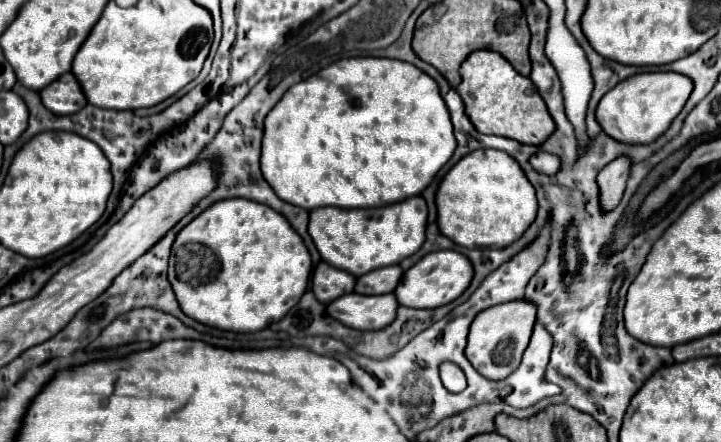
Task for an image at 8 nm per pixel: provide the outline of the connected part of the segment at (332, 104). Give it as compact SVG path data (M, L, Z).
M357 56L357 58L341 58L319 72L311 74L309 78L301 80L297 86L291 86L283 98L273 106L273 110L265 118L265 132L263 132L263 150L261 150L261 172L263 178L269 182L269 186L275 190L275 194L291 202L295 206L301 206L305 210L313 210L319 206L337 206L337 208L371 208L371 206L387 206L401 202L411 196L419 196L435 178L439 168L453 156L455 152L455 136L453 136L453 124L449 118L449 110L439 94L437 84L433 78L429 78L423 70L417 70L417 66L409 66L401 60L389 60L389 58L373 58L373 56Z

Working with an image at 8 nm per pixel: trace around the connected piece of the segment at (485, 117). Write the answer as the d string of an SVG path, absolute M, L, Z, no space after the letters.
M477 50L461 64L461 84L457 94L465 102L465 114L481 134L495 134L517 140L521 144L543 144L555 130L543 98L537 94L533 82L515 72L515 68L493 50Z

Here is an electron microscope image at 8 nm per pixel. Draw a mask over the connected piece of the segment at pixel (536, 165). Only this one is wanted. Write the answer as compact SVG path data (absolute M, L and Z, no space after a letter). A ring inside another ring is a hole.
M537 152L529 158L529 164L533 166L533 170L541 172L541 174L555 174L561 166L559 158L555 158L553 154L547 154L547 152Z

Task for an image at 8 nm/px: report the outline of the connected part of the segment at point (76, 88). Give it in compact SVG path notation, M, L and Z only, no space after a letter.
M71 72L61 74L61 78L45 86L45 90L41 90L41 100L53 114L61 114L61 116L75 114L87 104L85 94Z

